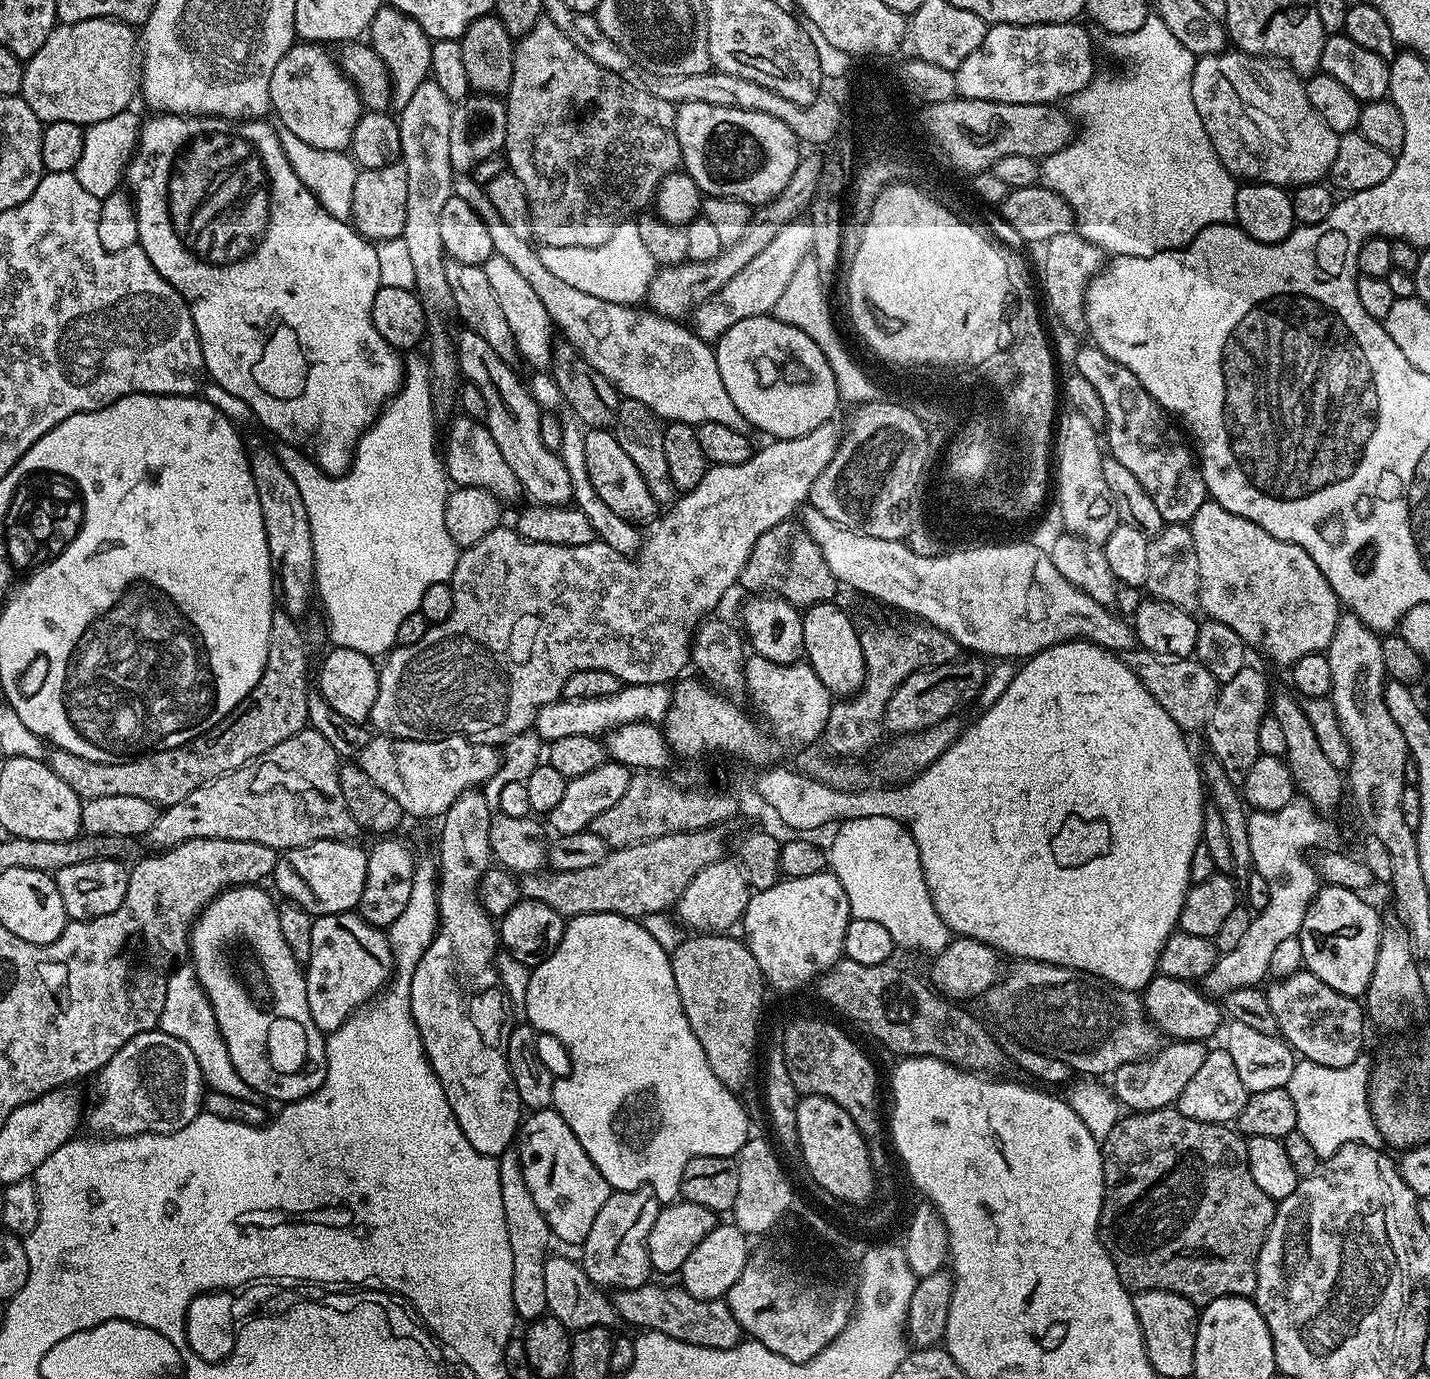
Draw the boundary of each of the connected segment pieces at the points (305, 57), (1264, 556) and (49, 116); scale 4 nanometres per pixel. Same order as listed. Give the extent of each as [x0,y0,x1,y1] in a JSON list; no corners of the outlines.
[[270,42,362,151],[1191,502,1342,666],[20,18,138,126]]

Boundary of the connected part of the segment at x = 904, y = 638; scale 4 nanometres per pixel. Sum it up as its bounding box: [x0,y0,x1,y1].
[822,623,961,758]

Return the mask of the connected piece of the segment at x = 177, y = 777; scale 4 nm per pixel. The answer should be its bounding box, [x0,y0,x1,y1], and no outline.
[46,607,308,806]

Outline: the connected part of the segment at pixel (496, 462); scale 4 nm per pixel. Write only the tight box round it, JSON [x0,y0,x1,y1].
[442,414,522,502]

